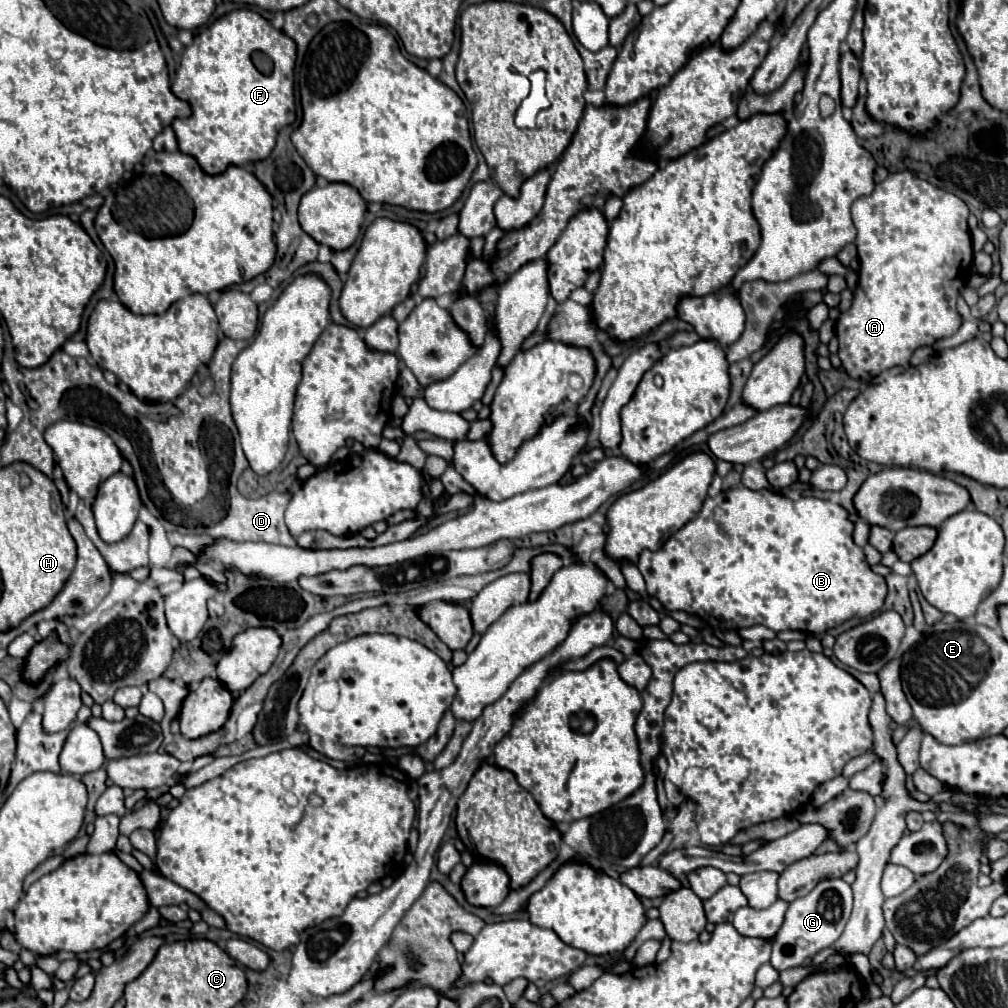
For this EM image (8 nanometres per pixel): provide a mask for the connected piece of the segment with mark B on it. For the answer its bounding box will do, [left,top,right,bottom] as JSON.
[637,486,887,632]

